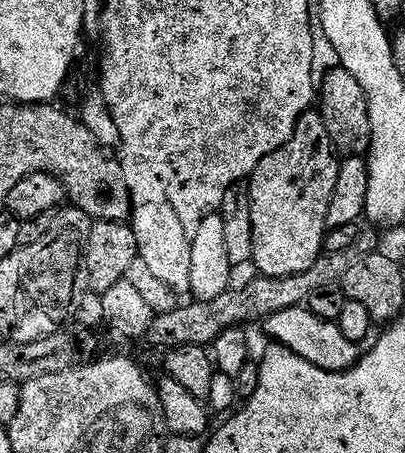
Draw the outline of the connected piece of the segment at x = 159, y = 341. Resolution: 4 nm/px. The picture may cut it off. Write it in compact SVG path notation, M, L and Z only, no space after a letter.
M363 230L360 231L357 242L353 242L353 246L349 246L349 250L327 252L320 256L317 262L313 262L313 266L309 266L309 270L305 270L301 274L293 274L285 278L256 275L255 280L249 281L244 288L232 287L215 300L190 302L191 304L180 303L173 310L158 313L152 319L149 340L152 340L157 347L163 348L162 350L170 350L177 346L193 346L194 344L214 345L218 336L230 328L248 326L247 324L253 323L254 320L263 322L267 317L277 314L278 311L306 305L309 294L313 294L313 290L319 289L320 286L333 286L340 283L345 270L349 270L349 266L353 266L353 262L357 262L363 256L370 256L379 247L378 238L373 233Z

